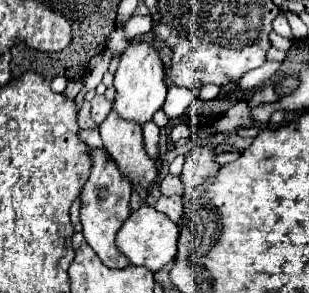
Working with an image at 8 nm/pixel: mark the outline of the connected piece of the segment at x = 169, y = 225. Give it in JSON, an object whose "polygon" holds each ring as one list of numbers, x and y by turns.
{"polygon":[[144,202,122,224,122,228,116,236,116,246,118,246,120,254,124,254,132,264,146,266,150,272,158,272,176,258,176,240,178,240,178,226,174,222,170,222,164,214,160,214,154,206,148,206]]}

